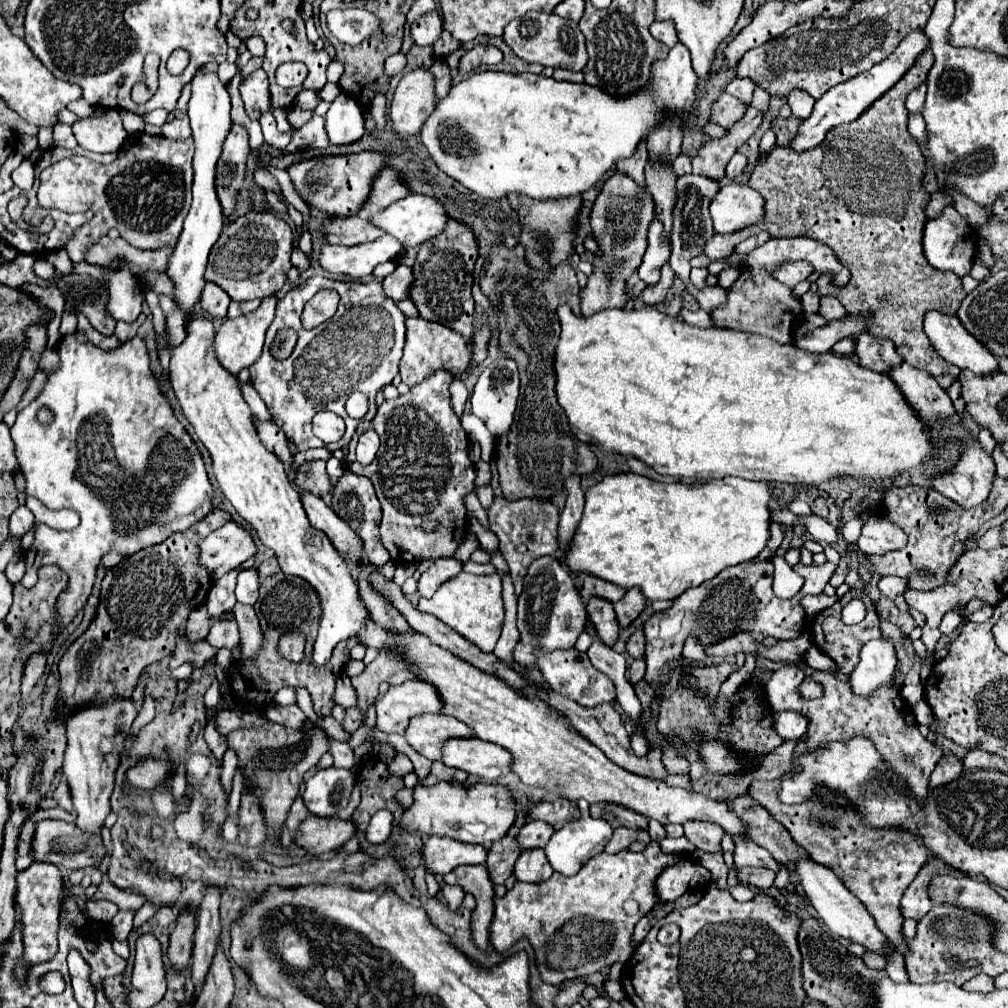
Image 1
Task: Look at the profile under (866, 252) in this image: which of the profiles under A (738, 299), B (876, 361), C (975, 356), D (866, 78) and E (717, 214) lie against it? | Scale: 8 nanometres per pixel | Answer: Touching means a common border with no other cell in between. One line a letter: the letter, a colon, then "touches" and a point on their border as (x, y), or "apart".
A: touches (830, 249)
B: touches (889, 340)
C: touches (931, 341)
D: touches (863, 111)
E: touches (754, 222)

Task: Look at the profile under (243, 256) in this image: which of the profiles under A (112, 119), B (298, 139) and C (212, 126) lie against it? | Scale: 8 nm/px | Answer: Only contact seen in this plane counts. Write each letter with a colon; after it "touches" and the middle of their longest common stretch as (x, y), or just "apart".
A: apart
B: apart
C: touches (210, 252)

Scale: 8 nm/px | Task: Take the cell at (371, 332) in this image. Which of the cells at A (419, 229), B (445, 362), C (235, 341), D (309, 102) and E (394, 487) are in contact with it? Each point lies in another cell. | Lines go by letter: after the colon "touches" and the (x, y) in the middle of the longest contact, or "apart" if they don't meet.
A: apart
B: touches (403, 345)
C: touches (272, 318)
D: apart
E: touches (358, 425)

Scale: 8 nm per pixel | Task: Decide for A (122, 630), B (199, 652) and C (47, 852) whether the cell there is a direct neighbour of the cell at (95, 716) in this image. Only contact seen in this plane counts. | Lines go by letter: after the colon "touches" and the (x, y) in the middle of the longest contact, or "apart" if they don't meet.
A: touches (79, 709)
B: apart
C: touches (85, 831)

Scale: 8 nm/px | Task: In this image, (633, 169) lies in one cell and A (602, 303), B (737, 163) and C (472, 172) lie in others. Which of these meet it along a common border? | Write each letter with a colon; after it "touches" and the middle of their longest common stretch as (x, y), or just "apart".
A: touches (631, 178)
B: apart
C: touches (633, 153)

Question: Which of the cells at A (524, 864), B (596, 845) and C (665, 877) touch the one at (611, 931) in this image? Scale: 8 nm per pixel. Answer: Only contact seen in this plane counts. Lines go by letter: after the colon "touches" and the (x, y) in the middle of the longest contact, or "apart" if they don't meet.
A: touches (535, 883)
B: touches (578, 870)
C: touches (669, 864)

